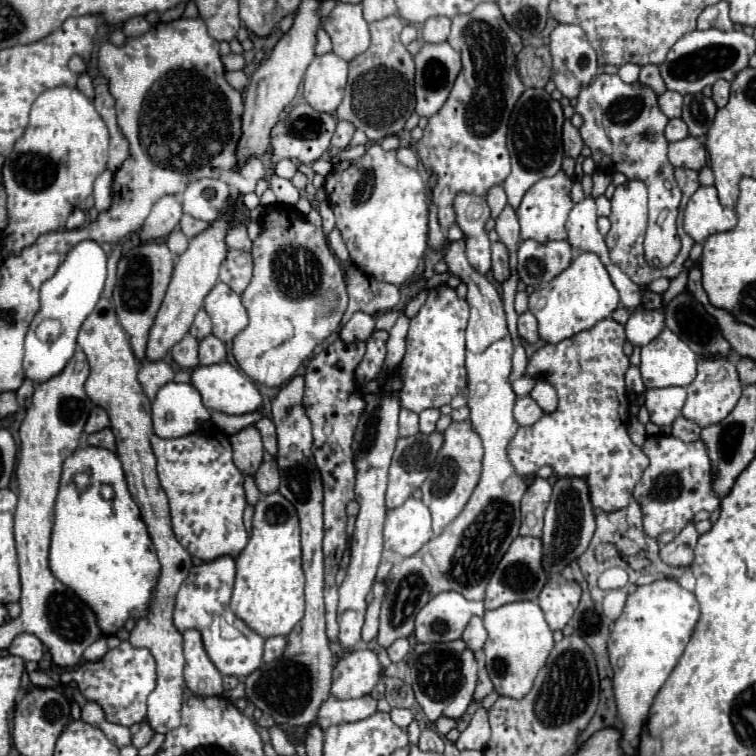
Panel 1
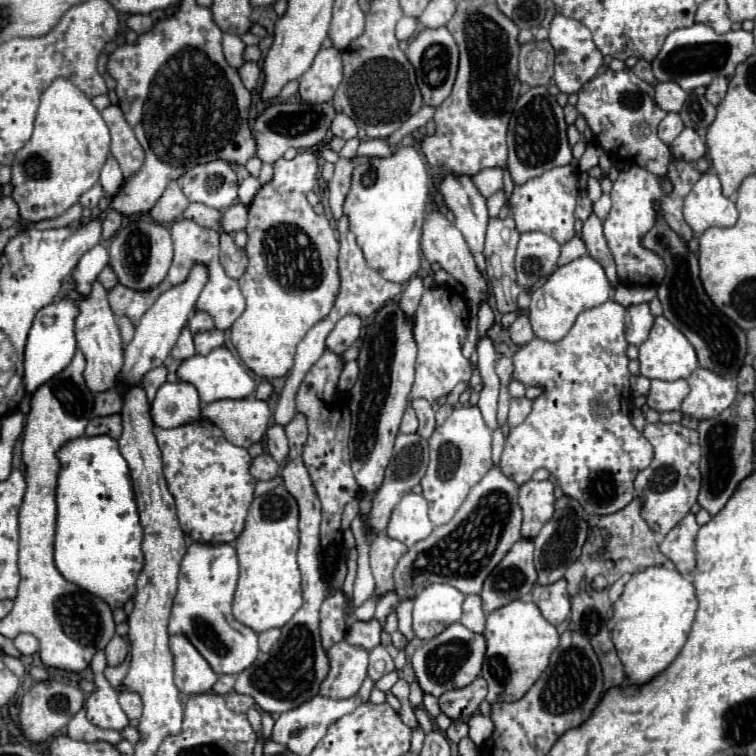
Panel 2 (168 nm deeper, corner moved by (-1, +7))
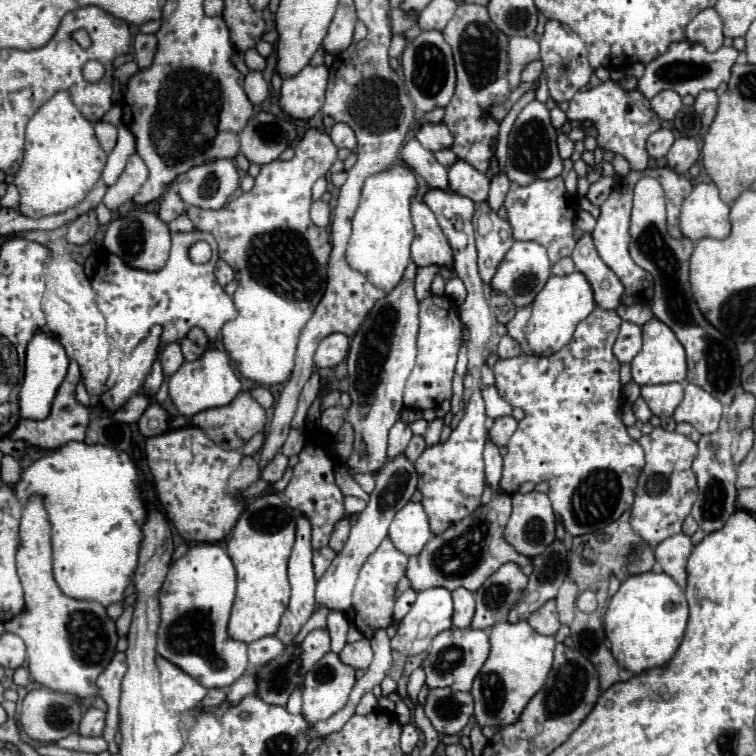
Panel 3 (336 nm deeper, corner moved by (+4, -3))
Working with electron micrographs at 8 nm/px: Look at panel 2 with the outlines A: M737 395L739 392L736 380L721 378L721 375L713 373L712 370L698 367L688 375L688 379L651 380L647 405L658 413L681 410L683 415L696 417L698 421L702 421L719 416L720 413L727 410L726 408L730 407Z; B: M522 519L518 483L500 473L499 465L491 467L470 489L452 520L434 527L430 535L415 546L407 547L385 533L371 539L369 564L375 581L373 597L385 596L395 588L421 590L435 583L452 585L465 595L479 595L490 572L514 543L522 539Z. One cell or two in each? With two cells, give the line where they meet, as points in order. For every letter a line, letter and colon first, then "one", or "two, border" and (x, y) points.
A: two, border (687, 379), (688, 393), (681, 401), (681, 409)
B: two, border (409, 547), (399, 558), (393, 569), (392, 576), (395, 587)

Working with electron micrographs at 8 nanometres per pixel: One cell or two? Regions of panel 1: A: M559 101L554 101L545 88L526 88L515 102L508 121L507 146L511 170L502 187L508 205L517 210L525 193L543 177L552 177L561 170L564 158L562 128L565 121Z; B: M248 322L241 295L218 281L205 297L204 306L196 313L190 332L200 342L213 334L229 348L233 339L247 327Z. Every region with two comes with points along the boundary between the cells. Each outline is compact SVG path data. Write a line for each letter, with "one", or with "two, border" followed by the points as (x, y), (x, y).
A: one
B: two, border (203, 306), (211, 321), (212, 333)

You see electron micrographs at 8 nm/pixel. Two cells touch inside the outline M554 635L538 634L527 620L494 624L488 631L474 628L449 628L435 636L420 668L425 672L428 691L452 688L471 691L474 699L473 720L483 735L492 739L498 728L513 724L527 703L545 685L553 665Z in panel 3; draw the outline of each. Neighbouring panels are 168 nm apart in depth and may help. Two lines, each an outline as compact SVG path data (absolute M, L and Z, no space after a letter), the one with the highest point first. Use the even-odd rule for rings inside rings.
M527 620L499 622L488 629L490 651L487 661L473 681L473 720L479 724L483 735L492 739L498 728L513 724L527 703L545 685L553 665L556 640L554 635L538 634Z
M449 628L435 636L431 647L426 651L426 658L420 668L425 672L424 687L428 691L437 688L452 688L456 691L471 691L475 677L487 661L490 651L488 633L474 628Z

